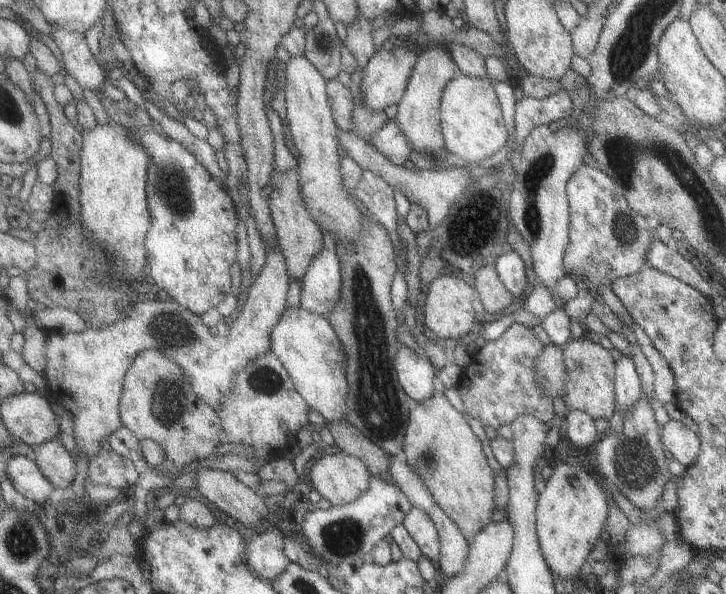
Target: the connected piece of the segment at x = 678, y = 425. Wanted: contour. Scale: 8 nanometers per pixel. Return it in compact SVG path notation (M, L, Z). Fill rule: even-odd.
M670 420L661 426L660 435L664 451L669 457L673 457L686 467L694 463L698 457L701 442L699 436L684 422Z

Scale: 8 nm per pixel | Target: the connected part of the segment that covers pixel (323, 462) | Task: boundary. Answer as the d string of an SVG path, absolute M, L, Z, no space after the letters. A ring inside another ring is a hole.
M345 451L334 455L318 455L313 459L310 474L313 486L332 505L355 502L370 488L372 472L366 462Z

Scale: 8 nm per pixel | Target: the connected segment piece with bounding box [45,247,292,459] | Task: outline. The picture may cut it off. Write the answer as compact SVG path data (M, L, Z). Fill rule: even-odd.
M272 248L264 270L254 279L249 288L249 297L228 336L214 336L210 328L202 321L202 315L182 306L177 300L171 301L138 301L128 318L115 322L105 329L86 329L84 332L49 332L47 355L49 363L45 373L50 385L50 392L73 414L73 426L76 436L77 448L83 450L85 456L91 459L103 448L103 442L109 439L120 427L124 426L121 415L123 394L125 391L125 378L132 368L136 357L148 349L163 350L172 357L189 374L195 386L195 391L201 399L211 404L216 411L223 406L223 399L227 393L234 390L239 373L248 368L260 356L266 356L272 351L272 334L284 312L288 307L288 296L291 290L292 278L288 262L282 248Z

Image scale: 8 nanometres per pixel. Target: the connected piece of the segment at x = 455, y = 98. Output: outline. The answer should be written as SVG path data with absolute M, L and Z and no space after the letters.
M459 75L448 82L440 98L439 115L442 119L443 140L446 149L468 161L470 166L495 154L508 142L508 132L503 120L497 95L490 80Z

